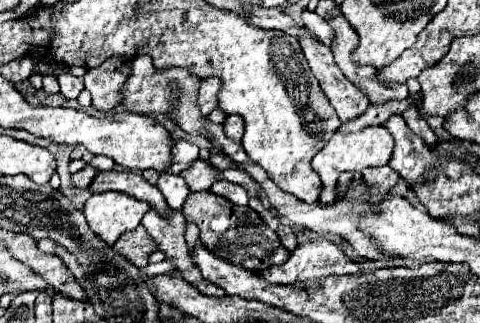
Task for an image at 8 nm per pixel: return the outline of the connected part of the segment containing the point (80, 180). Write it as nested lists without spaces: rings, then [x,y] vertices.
[[[86,165],[86,169],[84,169],[84,171],[78,171],[78,173],[74,173],[74,175],[72,175],[72,181],[74,181],[74,185],[76,185],[76,187],[86,189],[86,187],[92,183],[92,179],[98,175],[98,173],[100,173],[100,171],[98,171],[96,167]]]

